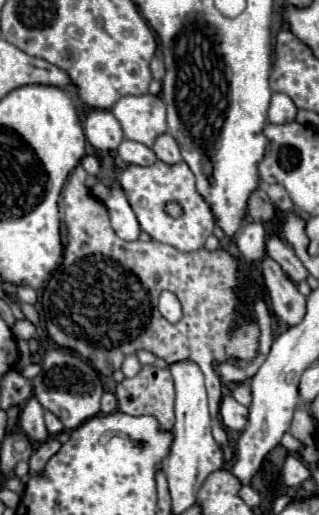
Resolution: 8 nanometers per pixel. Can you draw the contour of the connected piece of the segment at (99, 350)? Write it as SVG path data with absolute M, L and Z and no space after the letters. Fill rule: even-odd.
M77 165L69 175L67 185L63 187L67 247L63 251L63 263L51 275L41 299L49 337L59 347L69 349L81 359L89 361L101 375L111 375L113 371L121 369L123 359L137 353L139 349L151 351L167 365L173 365L177 361L193 361L205 375L209 411L213 417L217 417L221 403L221 383L213 371L213 363L229 361L229 357L241 363L249 363L257 357L259 351L259 325L255 319L241 311L241 291L245 287L245 277L241 275L237 261L223 249L207 251L205 247L201 247L197 251L183 253L171 245L155 241L121 241L109 225L105 205L97 201L85 187L85 177L87 173L81 165ZM161 291L171 291L177 295L183 307L183 317L177 323L169 323L159 313L157 301Z

